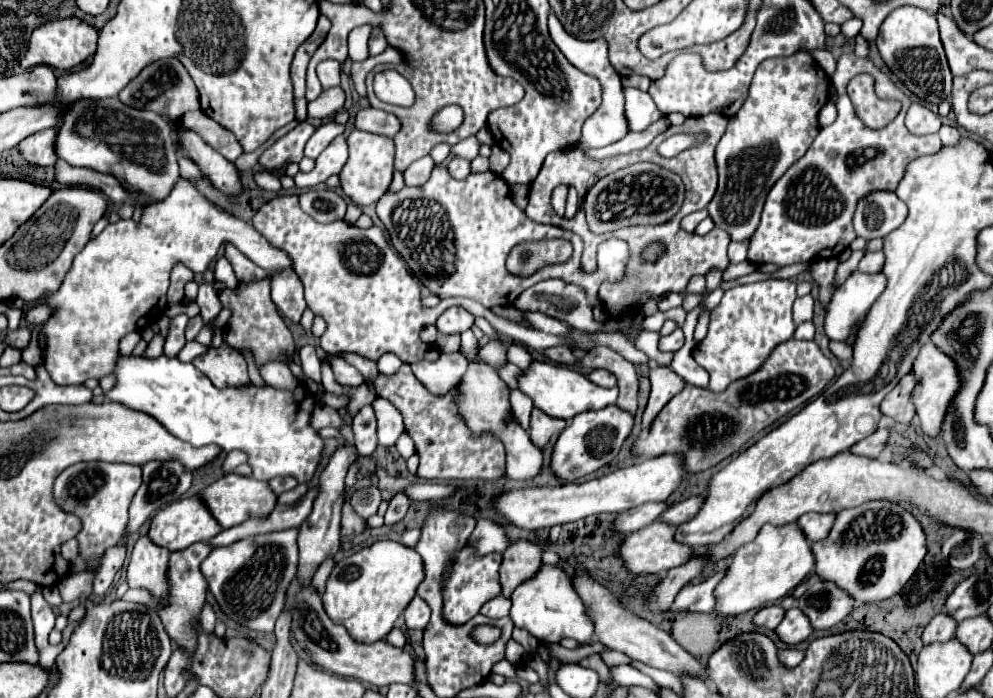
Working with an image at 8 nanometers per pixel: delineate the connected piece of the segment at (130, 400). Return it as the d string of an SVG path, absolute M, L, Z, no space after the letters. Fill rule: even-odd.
M118 355L112 375L116 377L116 385L104 393L108 401L122 403L130 409L144 411L158 419L172 435L178 439L194 445L218 445L224 453L230 453L232 449L240 449L248 453L248 463L252 467L252 475L256 479L268 481L280 475L292 475L298 479L298 483L308 483L314 477L314 471L320 463L322 453L322 439L316 435L316 431L310 427L310 411L316 403L316 395L308 391L306 387L298 385L294 391L278 391L274 387L258 389L254 385L242 387L242 389L216 389L202 371L198 371L192 363L182 363L176 357L142 357L142 355Z

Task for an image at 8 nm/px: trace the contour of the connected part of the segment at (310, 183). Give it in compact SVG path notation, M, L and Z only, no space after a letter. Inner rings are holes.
M334 139L316 159L315 168L309 173L299 171L294 177L296 187L316 187L324 183L330 175L336 175L342 171L344 163L348 159L348 147L346 139Z

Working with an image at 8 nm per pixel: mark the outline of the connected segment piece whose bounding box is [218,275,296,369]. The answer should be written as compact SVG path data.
M268 275L264 279L240 283L238 289L226 287L226 289L218 291L218 299L220 299L222 307L228 307L232 311L232 315L222 331L224 343L228 343L232 349L250 349L254 353L254 361L256 361L258 369L270 361L280 361L280 363L288 365L290 361L294 361L294 355L296 355L296 345L294 345L292 333L286 327L286 321L282 319L280 311L276 309L274 301L270 297L270 283L272 283L272 277Z

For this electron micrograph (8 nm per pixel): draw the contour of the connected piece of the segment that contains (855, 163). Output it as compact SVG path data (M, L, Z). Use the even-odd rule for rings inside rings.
M844 53L838 59L832 81L840 95L836 101L838 119L832 125L820 129L810 149L770 189L760 225L748 249L748 261L756 265L792 265L840 257L840 253L848 249L856 237L852 227L856 201L874 189L894 191L912 159L932 155L942 147L938 135L916 137L904 127L904 115L910 107L910 99L890 81L890 77L874 67L872 61L856 57L854 53ZM862 73L874 77L874 89L878 97L892 97L902 103L898 117L884 129L868 129L864 123L860 123L852 109L846 87L850 79Z

